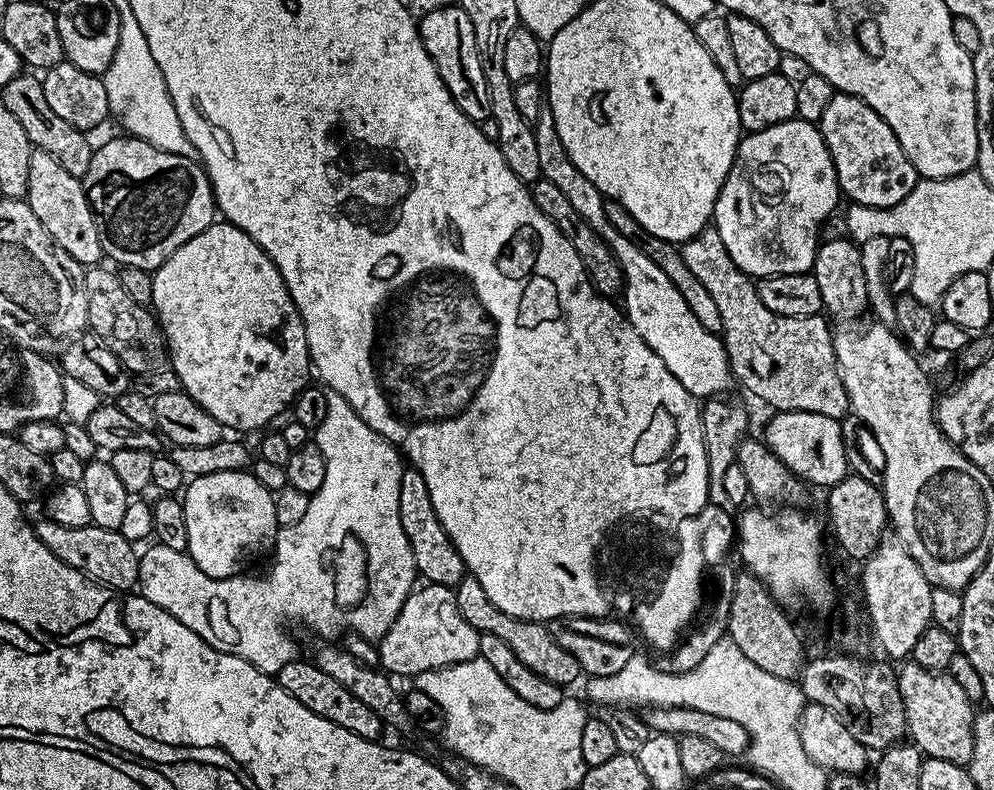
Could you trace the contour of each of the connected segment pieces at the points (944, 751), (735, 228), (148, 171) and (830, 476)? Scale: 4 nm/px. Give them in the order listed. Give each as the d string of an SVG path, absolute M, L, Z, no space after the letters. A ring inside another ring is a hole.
M911 662L899 665L896 681L898 690L902 694L902 706L906 710L907 739L915 744L929 760L968 765L974 754L974 701L966 698L962 686L958 686L958 682L954 682L954 678L948 675L947 671L931 672Z
M793 118L778 122L778 126L766 126L766 130L749 132L741 139L728 181L718 194L714 226L718 234L722 234L730 258L734 258L747 276L802 274L812 271L816 250L822 240L821 229L837 211L839 200L842 200L840 183L819 127L813 121Z
M129 134L116 136L93 151L90 170L86 170L82 183L102 238L105 257L109 261L117 260L117 265L125 268L140 267L155 273L183 244L202 234L202 230L212 225L218 216L212 183L208 181L208 173L196 160L158 150L158 146L150 146L150 142Z
M776 412L773 417L773 420L765 426L762 439L768 449L795 476L809 485L817 484L821 490L827 490L849 475L850 469L846 462L846 450L840 429L841 421L826 418L826 414L809 412Z

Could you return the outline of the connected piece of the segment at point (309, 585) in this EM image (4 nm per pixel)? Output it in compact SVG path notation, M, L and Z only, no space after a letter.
M329 391L327 393L328 401L326 402L326 418L320 426L315 428L314 442L318 446L318 450L322 450L322 454L326 458L326 479L323 480L322 486L310 495L310 507L306 509L306 514L298 522L294 522L294 526L286 526L280 528L276 533L276 543L274 545L274 557L276 561L272 564L268 576L248 576L249 574L241 574L239 576L231 576L225 580L218 578L210 578L210 574L206 574L200 569L192 557L187 552L179 552L178 550L170 550L170 546L162 546L153 543L152 548L143 549L140 556L140 578L138 581L139 595L145 596L150 602L154 602L154 606L158 606L162 610L166 610L170 614L174 614L174 618L178 618L178 622L182 622L182 626L190 626L190 630L194 630L194 634L198 634L198 638L202 638L210 646L214 646L214 650L225 652L226 654L234 654L238 658L242 658L246 662L250 662L258 670L269 674L275 674L282 670L282 666L286 666L286 662L297 659L296 644L292 641L292 636L288 633L288 627L291 624L305 624L312 632L324 636L320 638L334 638L339 632L356 633L366 640L379 642L390 626L399 616L399 612L403 608L408 595L412 592L414 585L418 580L416 571L416 563L414 562L414 554L410 550L410 542L406 542L406 534L402 530L402 522L398 518L398 490L402 482L402 474L405 465L402 463L400 449L396 448L386 438L382 438L382 434L378 434L374 430L370 430L370 426L366 426L366 422L362 422L362 418L358 418L358 414L350 406L350 402L346 402L346 398L342 398L337 392Z

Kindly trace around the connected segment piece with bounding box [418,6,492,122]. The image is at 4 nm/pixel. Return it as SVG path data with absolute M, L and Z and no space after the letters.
M458 6L430 10L430 14L419 17L418 27L422 46L426 46L426 54L430 54L434 66L438 66L438 74L442 82L446 82L446 90L450 90L458 110L477 122L491 116L490 90L486 90L486 74L482 74L482 58L478 58L474 26L466 10Z

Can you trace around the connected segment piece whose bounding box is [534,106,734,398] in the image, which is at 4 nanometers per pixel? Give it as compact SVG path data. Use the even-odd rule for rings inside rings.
M546 106L534 122L534 131L541 177L554 182L554 186L566 194L570 206L574 206L580 217L608 243L613 258L619 262L620 273L624 276L622 311L634 330L642 334L646 346L650 346L650 350L654 350L662 362L666 362L666 370L670 370L670 374L674 374L674 378L678 378L678 382L682 382L692 396L711 398L727 393L728 387L734 384L734 377L723 339L717 333L706 330L706 326L694 318L694 313L690 306L686 306L682 294L678 294L674 282L670 282L670 278L666 278L666 274L654 266L652 259L630 238L614 230L610 218L606 218L605 196L598 186L594 186L594 182L590 182L590 178L586 178L586 174L582 174L582 170L574 166L574 162L570 162L570 154L566 154L566 146L562 146L562 138L558 138L552 111Z

